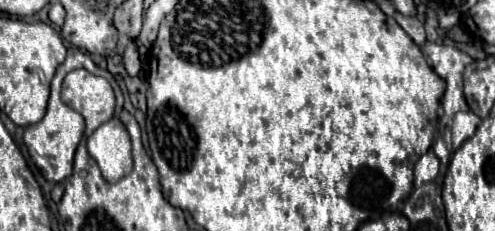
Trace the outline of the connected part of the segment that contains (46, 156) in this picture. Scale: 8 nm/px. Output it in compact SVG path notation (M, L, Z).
M52 92L46 116L38 124L26 128L24 144L28 146L28 154L40 168L42 176L50 182L62 182L72 174L74 152L76 152L76 146L78 146L82 134L84 134L84 118L80 118L80 114L76 114L76 110L72 110L70 106L66 106L60 100L60 92Z

